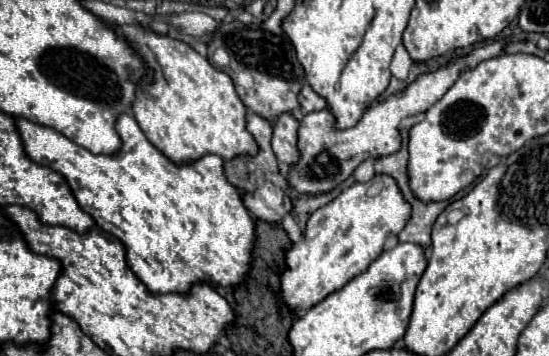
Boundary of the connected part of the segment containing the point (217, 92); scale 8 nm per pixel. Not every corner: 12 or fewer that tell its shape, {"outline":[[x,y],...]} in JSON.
{"outline":[[113,25],[155,73],[133,113],[177,165],[259,153],[227,73]]}

